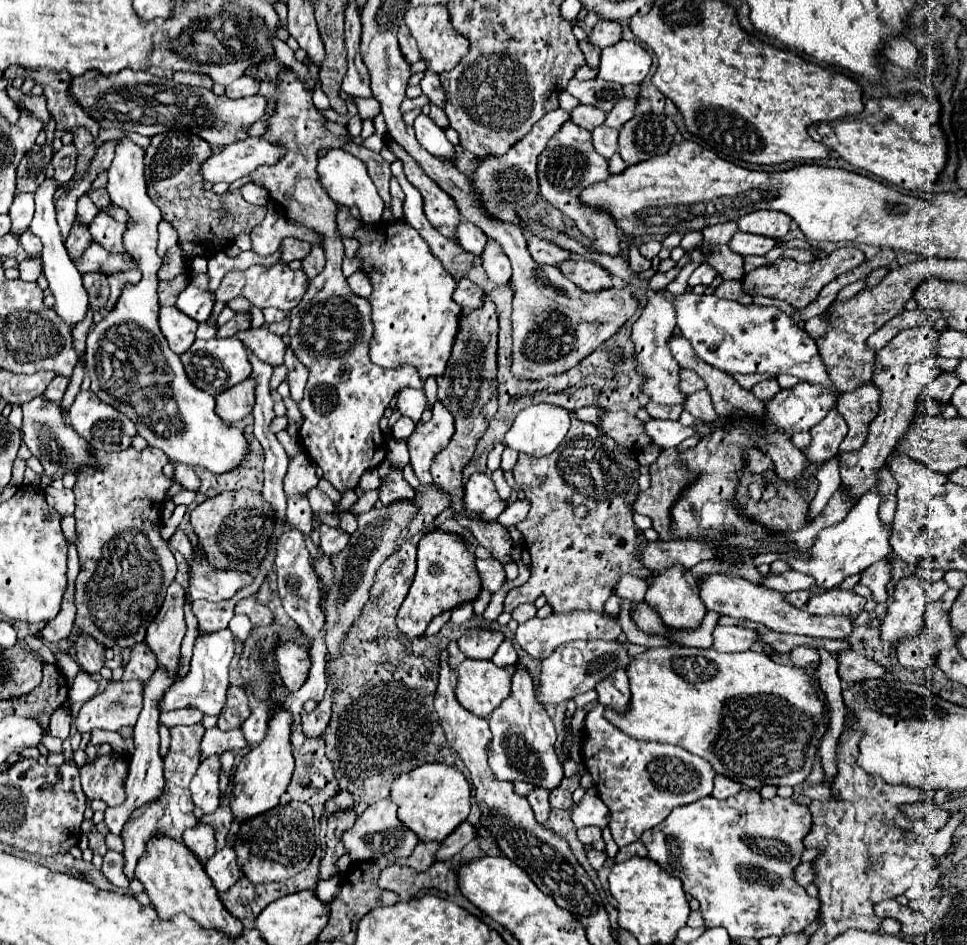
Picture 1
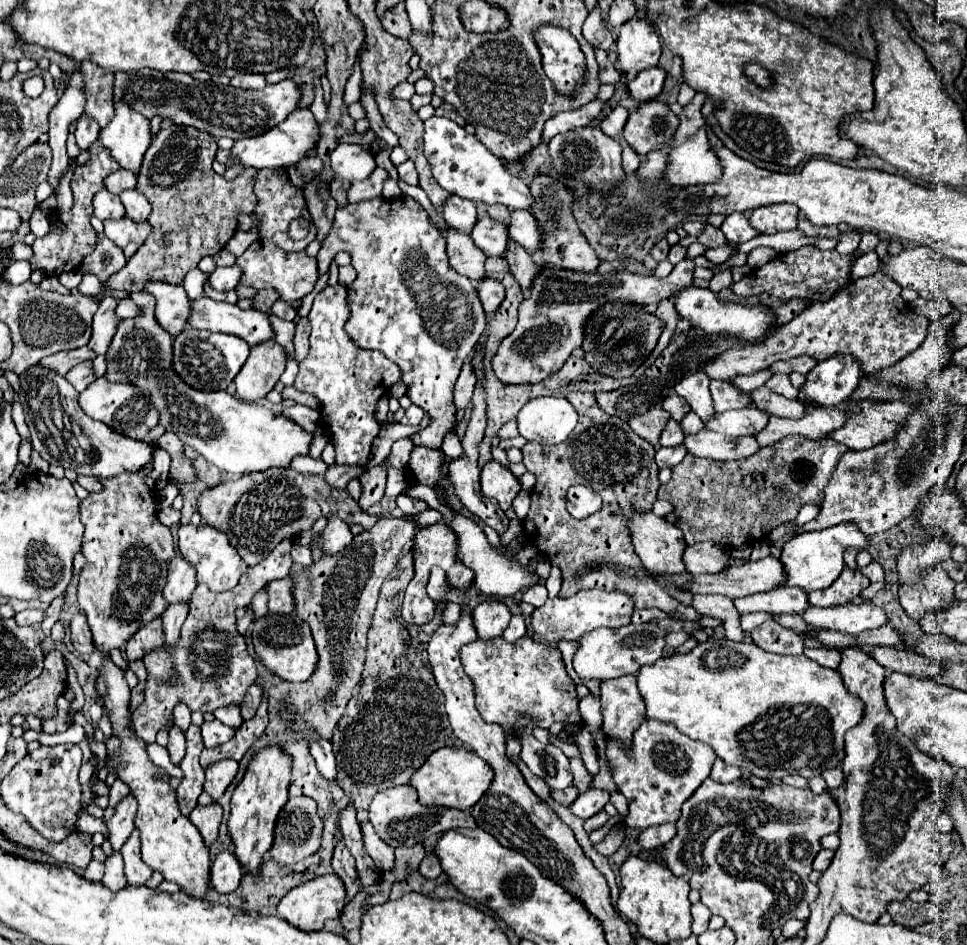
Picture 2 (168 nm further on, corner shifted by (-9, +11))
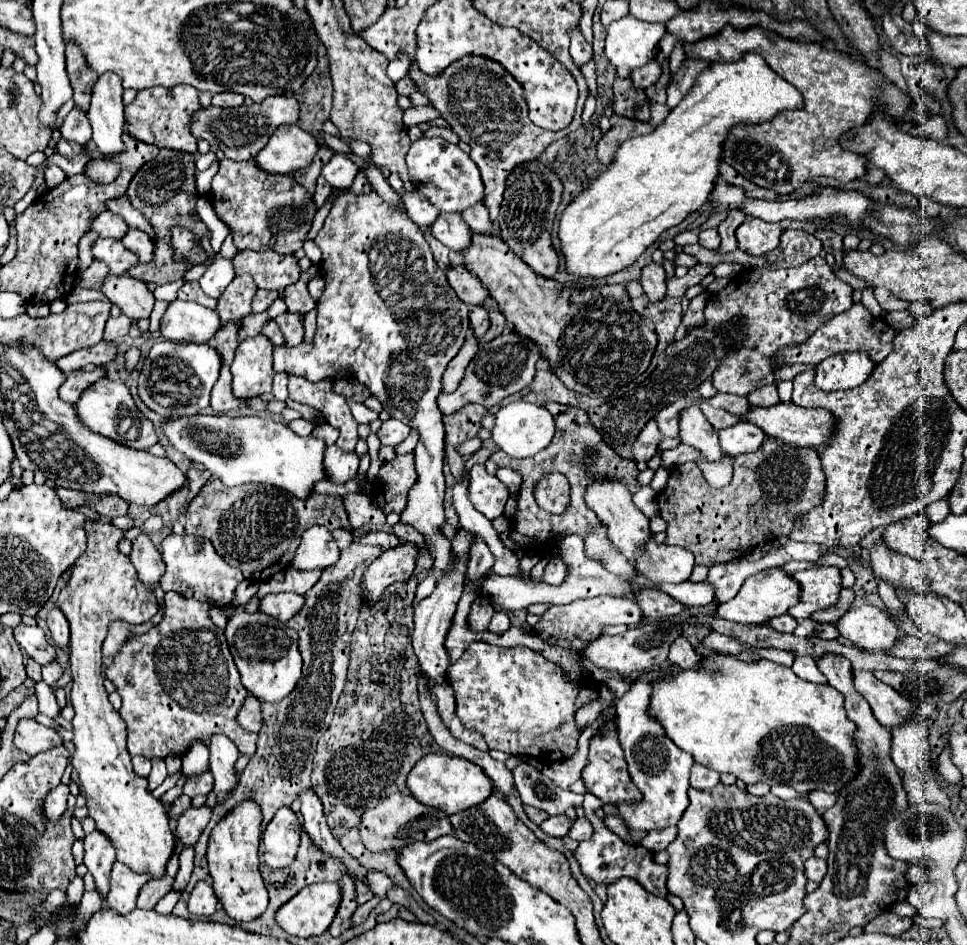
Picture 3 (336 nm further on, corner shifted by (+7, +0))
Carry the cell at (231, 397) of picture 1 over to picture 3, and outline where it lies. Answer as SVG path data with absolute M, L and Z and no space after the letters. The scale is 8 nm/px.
M262 334L240 342L230 366L236 398L254 398L272 392L272 352L274 344Z

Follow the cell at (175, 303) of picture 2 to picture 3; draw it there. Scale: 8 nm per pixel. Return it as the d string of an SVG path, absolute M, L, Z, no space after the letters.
M108 274L100 286L100 292L132 320L148 318L154 306L154 294L148 292L146 284L128 274Z

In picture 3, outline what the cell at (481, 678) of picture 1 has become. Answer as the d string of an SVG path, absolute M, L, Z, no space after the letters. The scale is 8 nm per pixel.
M472 642L460 660L448 666L448 682L456 696L456 714L464 728L476 730L484 736L488 748L526 756L540 762L558 762L576 754L580 730L576 728L576 710L592 700L598 700L598 688L572 682L564 676L562 668L546 660L540 652L526 646L500 648L486 642Z

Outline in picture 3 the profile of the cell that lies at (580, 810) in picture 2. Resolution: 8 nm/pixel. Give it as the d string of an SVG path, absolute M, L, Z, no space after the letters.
M554 816L540 824L542 832L546 832L548 836L554 836L554 838L564 838L568 834L570 826L572 826L572 822L566 816Z

